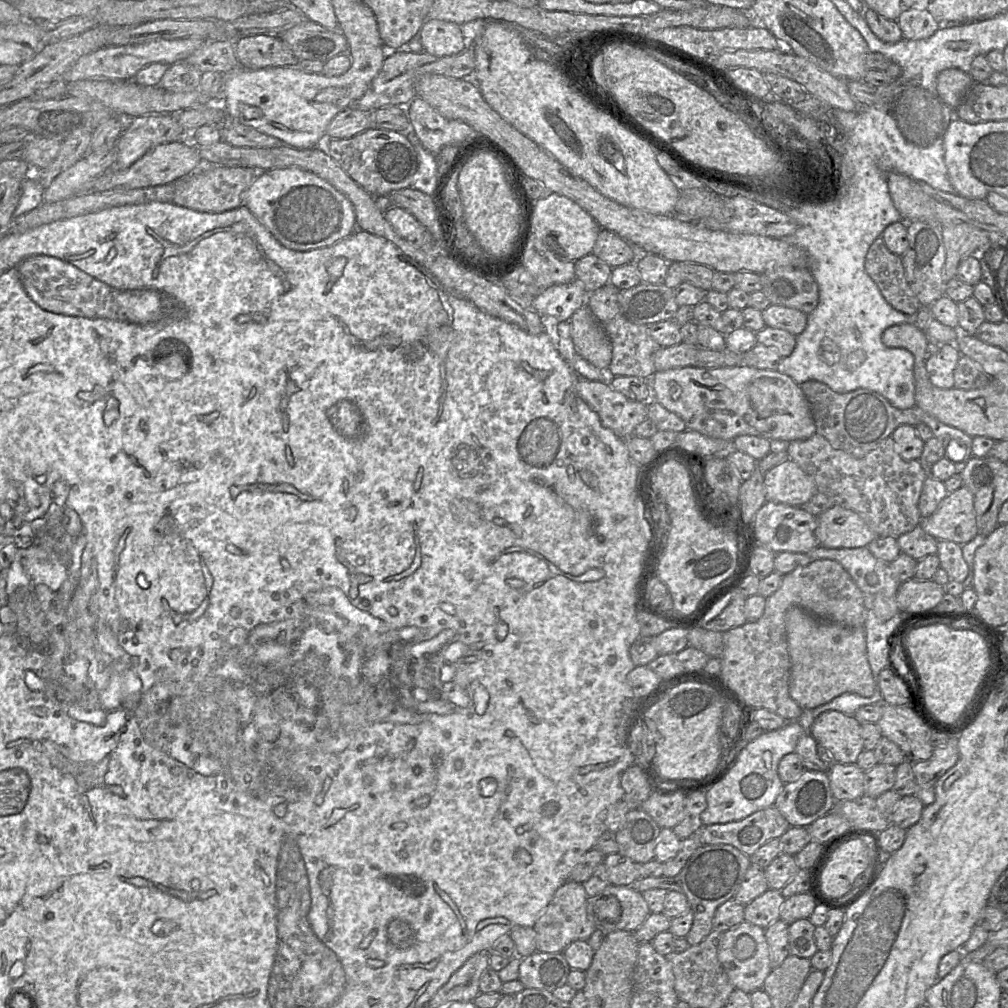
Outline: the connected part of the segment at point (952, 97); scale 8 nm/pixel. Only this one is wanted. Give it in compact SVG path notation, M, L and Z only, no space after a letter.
M948 68L937 76L937 92L945 104L956 110L974 83L970 73L958 68Z

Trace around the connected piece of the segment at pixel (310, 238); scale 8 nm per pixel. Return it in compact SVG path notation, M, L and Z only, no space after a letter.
M299 167L258 171L256 179L243 193L243 204L283 246L295 251L332 246L356 229L355 211L348 198L324 179Z

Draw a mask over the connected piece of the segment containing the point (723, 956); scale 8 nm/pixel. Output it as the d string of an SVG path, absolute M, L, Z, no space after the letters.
M743 921L722 933L718 945L718 960L734 988L740 989L747 994L761 990L765 979L772 971L765 928Z

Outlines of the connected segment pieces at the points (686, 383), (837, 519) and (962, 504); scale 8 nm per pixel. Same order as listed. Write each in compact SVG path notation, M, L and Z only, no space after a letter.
M743 365L719 368L686 366L656 371L648 381L653 400L678 415L684 421L686 429L712 438L733 441L741 435L753 435L768 440L791 442L806 440L816 433L811 407L800 385L790 376L777 370Z
M838 504L817 516L817 522L815 535L826 548L858 548L877 538L858 513Z
M963 485L948 493L937 509L921 520L920 526L937 540L960 545L970 542L978 534L972 491Z

